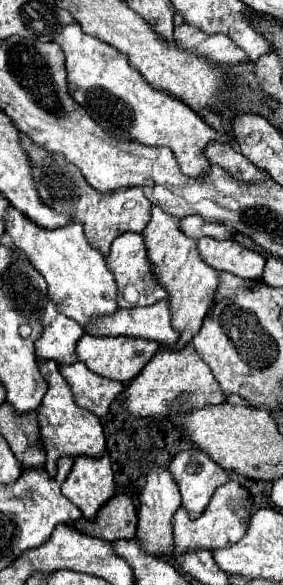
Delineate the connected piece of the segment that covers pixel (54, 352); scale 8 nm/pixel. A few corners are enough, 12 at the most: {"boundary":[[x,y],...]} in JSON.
{"boundary":[[51,301],[35,355],[59,365],[77,363],[75,345],[85,333]]}

